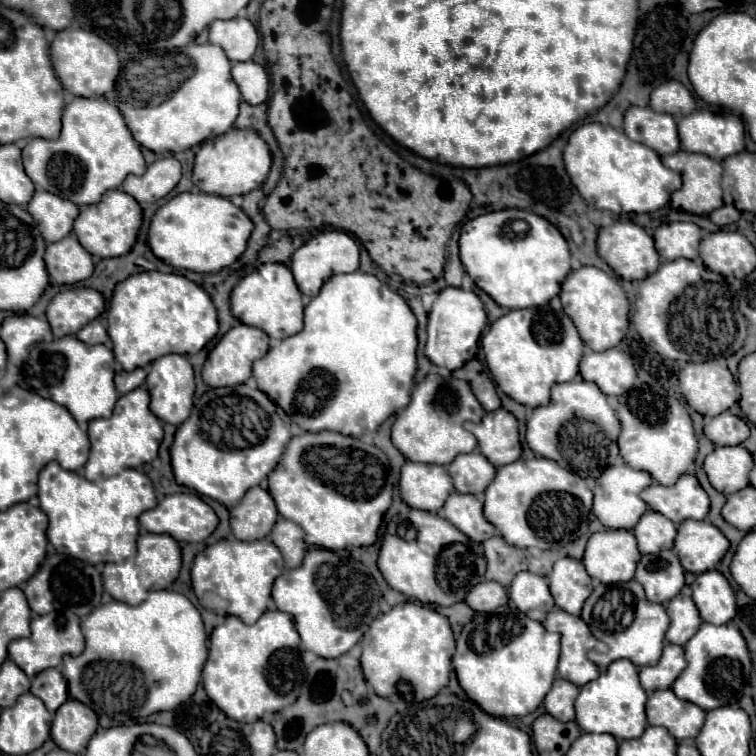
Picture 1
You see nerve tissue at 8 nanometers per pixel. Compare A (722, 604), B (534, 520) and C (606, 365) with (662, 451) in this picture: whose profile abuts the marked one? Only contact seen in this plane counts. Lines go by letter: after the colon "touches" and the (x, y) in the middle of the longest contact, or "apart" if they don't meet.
A: apart
B: apart
C: touches (625, 392)

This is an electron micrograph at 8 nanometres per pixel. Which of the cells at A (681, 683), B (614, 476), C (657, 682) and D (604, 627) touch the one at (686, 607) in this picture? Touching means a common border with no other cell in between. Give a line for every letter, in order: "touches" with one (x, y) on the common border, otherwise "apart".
A: touches (692, 635)
B: apart
C: touches (674, 643)
D: touches (669, 622)

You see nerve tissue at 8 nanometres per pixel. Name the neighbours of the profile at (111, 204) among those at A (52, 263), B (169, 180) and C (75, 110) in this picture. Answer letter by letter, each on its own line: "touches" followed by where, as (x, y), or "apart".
A: touches (82, 246)
B: touches (133, 197)
C: touches (101, 196)

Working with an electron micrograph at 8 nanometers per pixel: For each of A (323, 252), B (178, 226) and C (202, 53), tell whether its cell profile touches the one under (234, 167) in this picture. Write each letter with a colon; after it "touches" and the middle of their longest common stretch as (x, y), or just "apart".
A: apart
B: touches (213, 193)
C: touches (213, 137)

